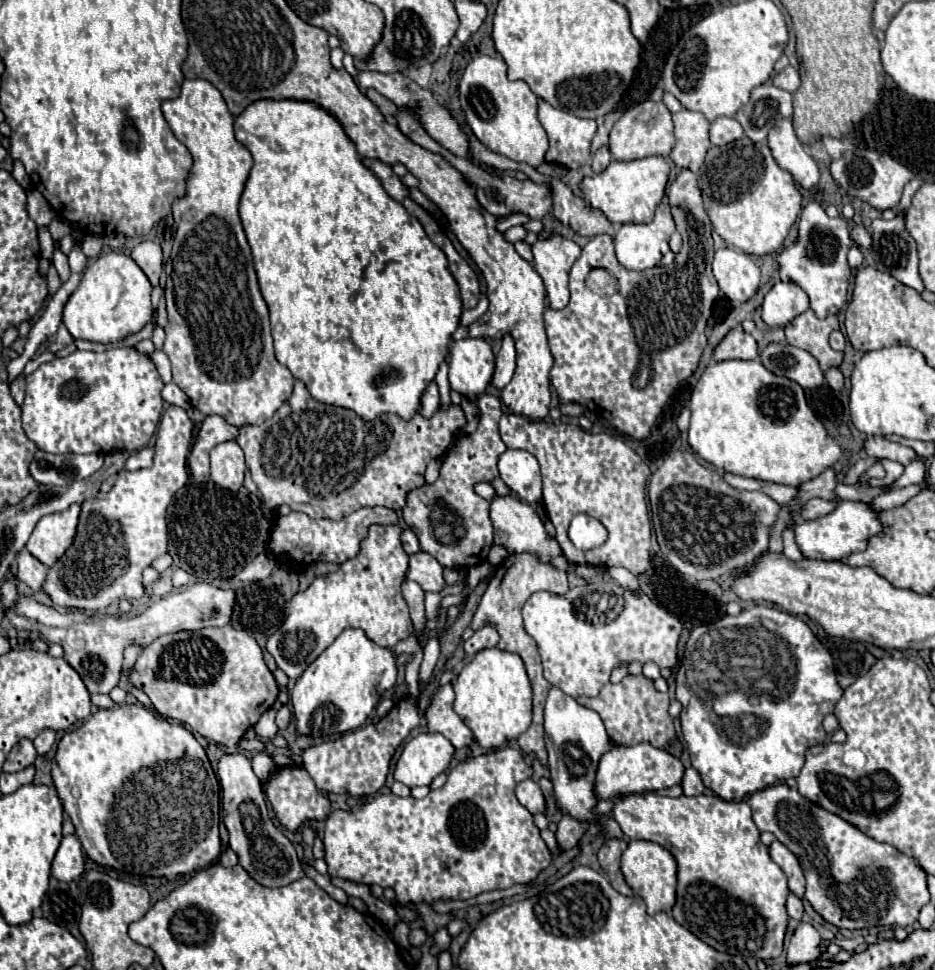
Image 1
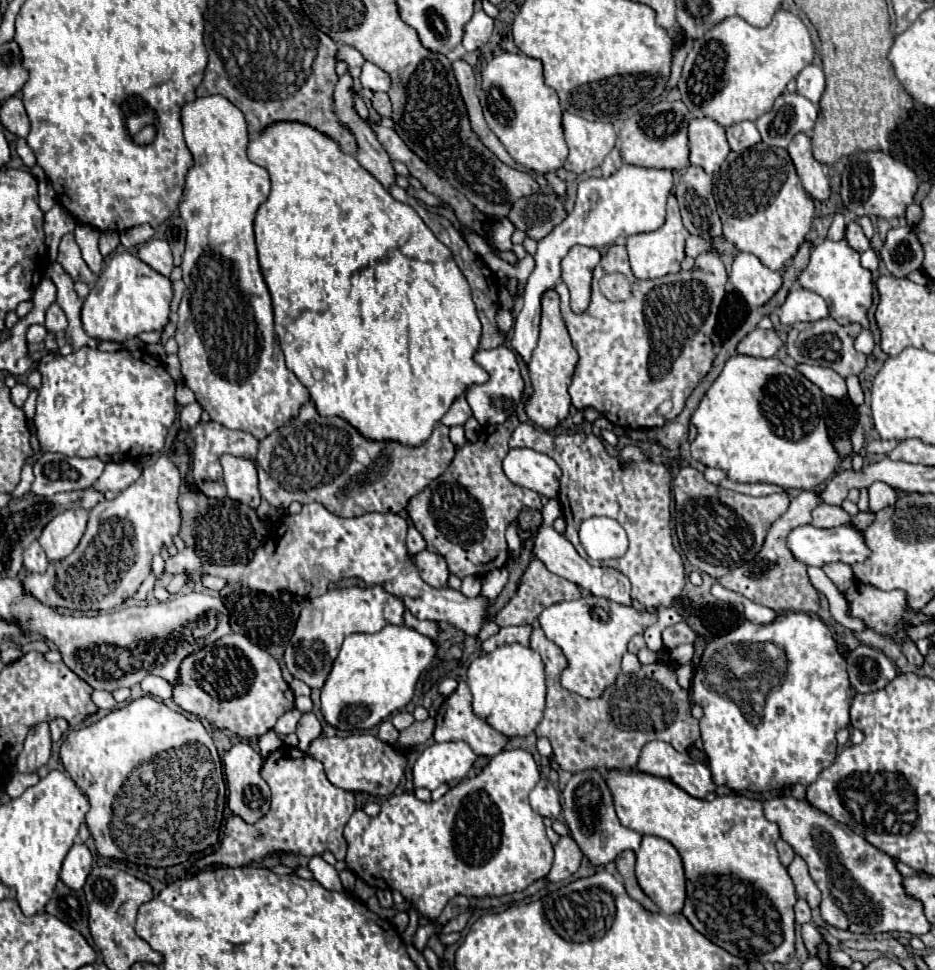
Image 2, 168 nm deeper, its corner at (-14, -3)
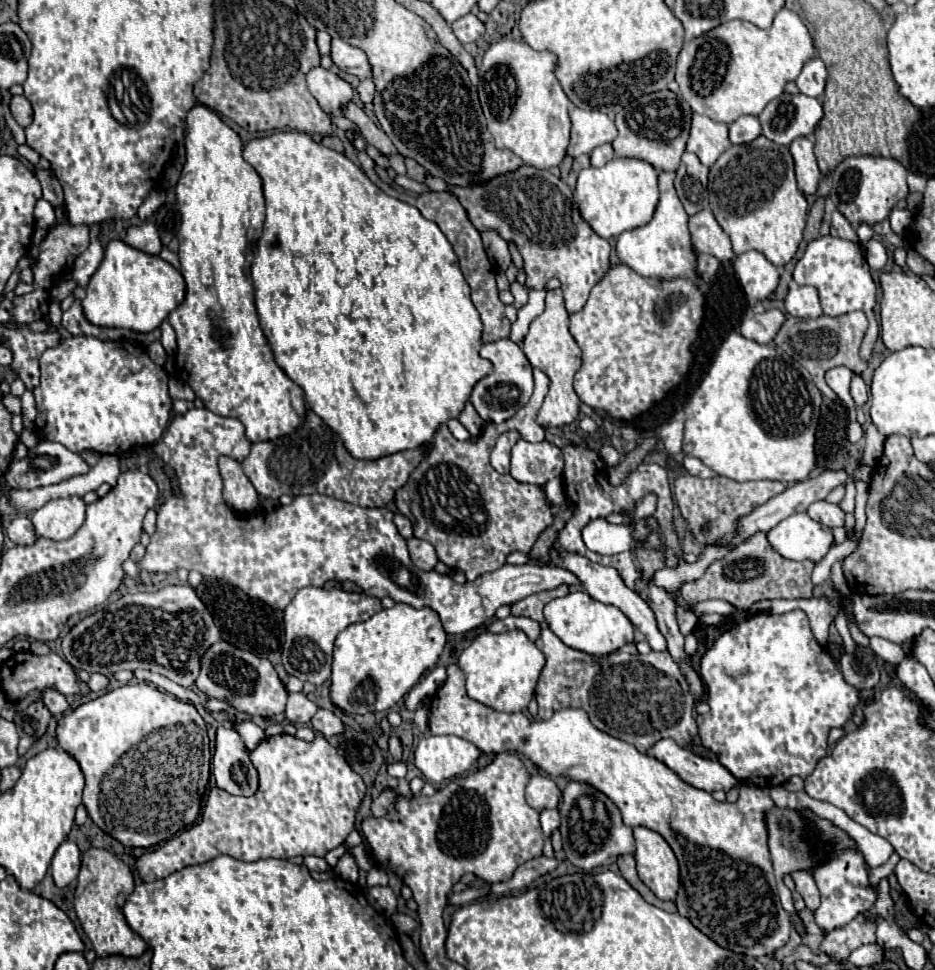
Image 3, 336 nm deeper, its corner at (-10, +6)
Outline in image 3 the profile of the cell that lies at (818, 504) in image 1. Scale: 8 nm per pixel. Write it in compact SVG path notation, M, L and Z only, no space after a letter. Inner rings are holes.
M816 501L806 511L814 521L826 525L826 527L842 527L844 525L844 511L838 505L832 505L828 501Z

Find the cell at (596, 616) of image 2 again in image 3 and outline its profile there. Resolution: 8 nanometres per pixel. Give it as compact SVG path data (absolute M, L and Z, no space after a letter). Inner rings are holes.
M572 591L566 597L554 599L544 607L544 617L550 629L572 649L580 649L588 655L608 655L618 647L634 641L634 626L630 619L614 605L594 601L586 591Z

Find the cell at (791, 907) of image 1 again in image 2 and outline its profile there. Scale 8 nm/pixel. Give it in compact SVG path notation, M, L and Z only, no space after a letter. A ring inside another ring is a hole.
M802 898L796 902L794 912L796 912L796 922L798 922L798 924L806 924L806 922L812 920L812 910L810 910L808 902L802 900Z

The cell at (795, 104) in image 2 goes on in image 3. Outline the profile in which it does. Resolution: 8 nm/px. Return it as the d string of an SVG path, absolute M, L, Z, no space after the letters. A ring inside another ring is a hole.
M784 93L760 113L762 133L778 145L790 145L798 137L814 133L822 119L822 103L808 95Z

